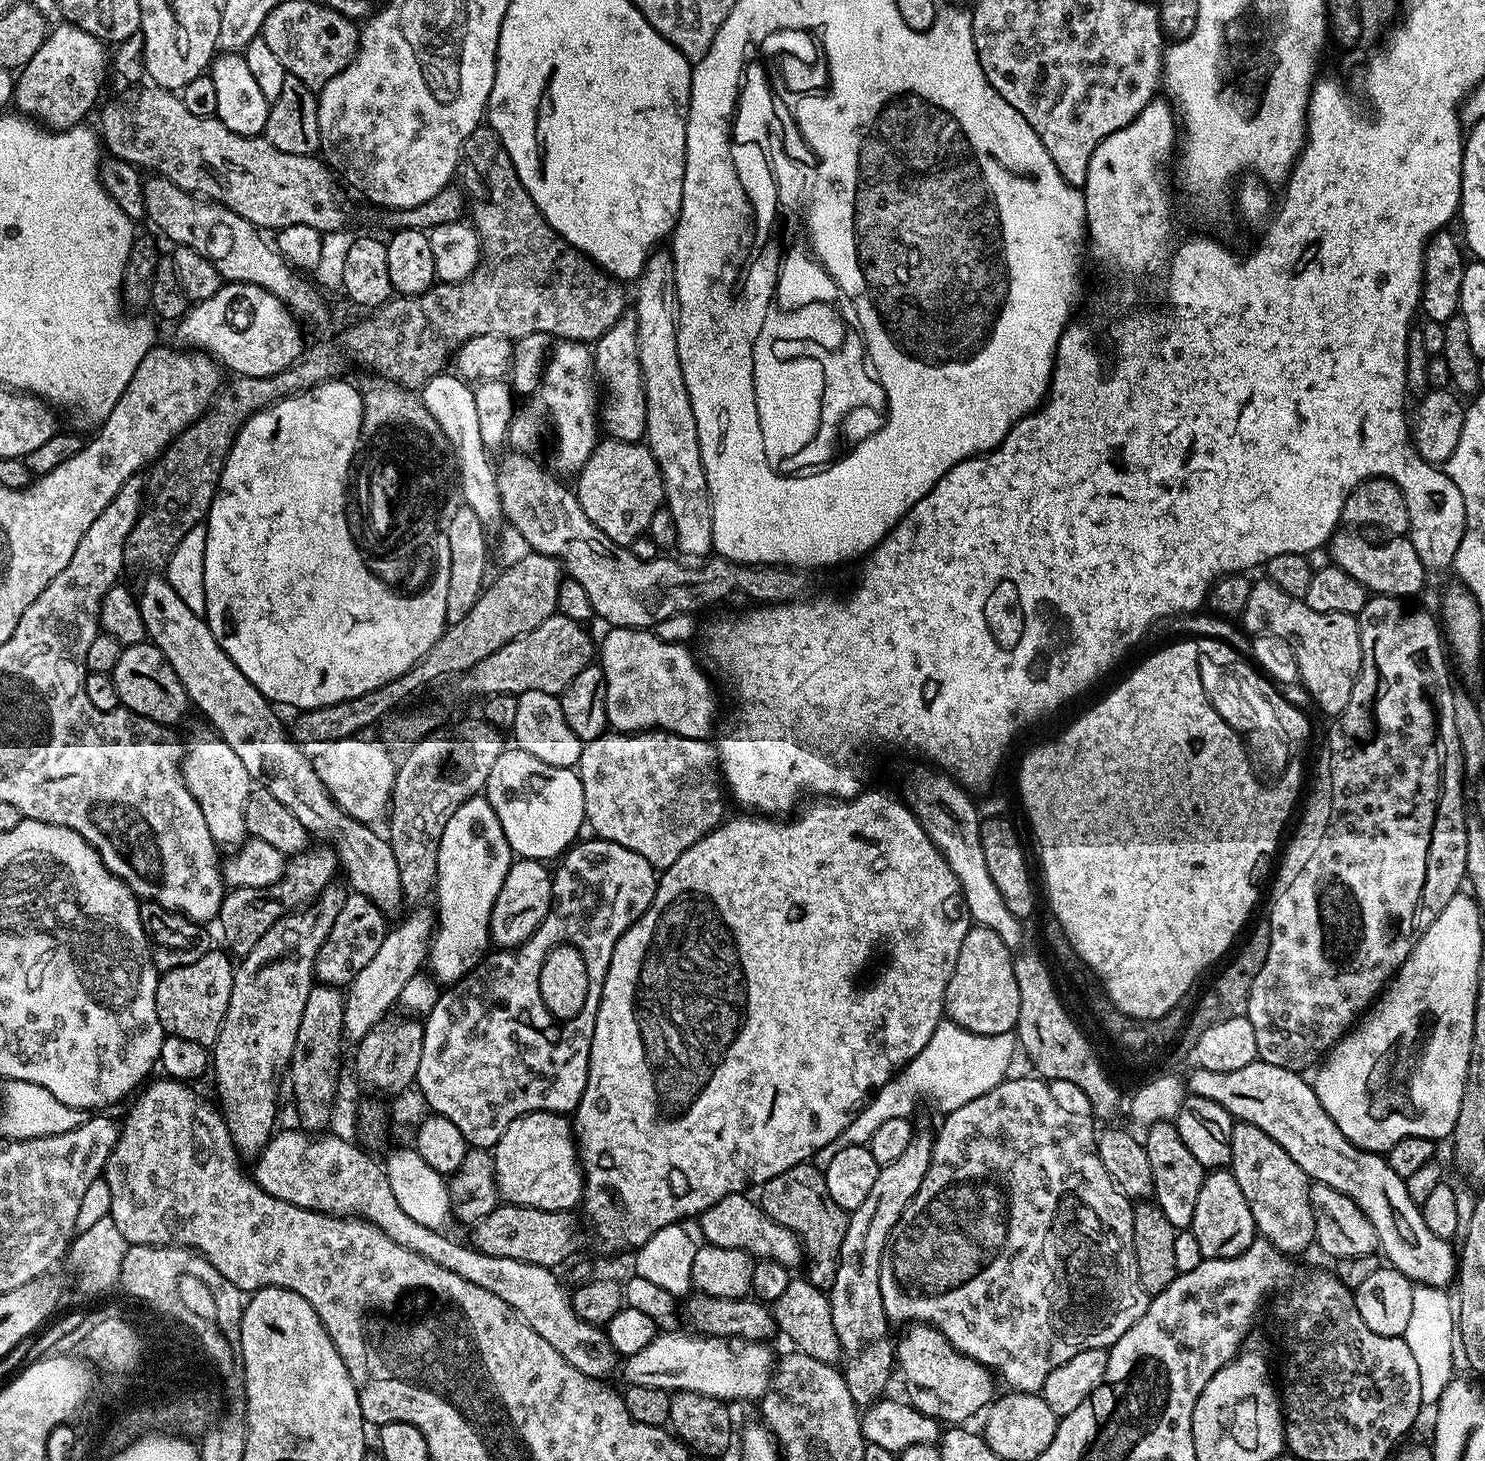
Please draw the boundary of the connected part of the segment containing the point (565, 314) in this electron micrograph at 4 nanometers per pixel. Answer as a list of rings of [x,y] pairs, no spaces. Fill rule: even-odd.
[[[481,126],[473,130],[470,138],[466,138],[464,150],[462,153],[462,176],[464,172],[464,184],[462,183],[462,191],[466,197],[467,207],[470,209],[470,223],[476,229],[478,238],[480,239],[480,261],[474,271],[469,274],[462,282],[454,282],[453,284],[441,284],[439,282],[432,285],[431,288],[424,292],[419,292],[416,296],[401,296],[381,304],[375,309],[365,320],[360,320],[357,324],[352,324],[340,336],[340,344],[344,347],[344,352],[352,360],[357,360],[364,368],[369,368],[369,373],[377,376],[383,376],[385,380],[392,380],[395,384],[400,384],[403,388],[420,390],[428,380],[434,378],[435,375],[443,373],[449,367],[450,361],[453,359],[456,349],[461,348],[466,342],[470,342],[470,338],[481,336],[482,334],[498,334],[509,338],[519,338],[526,334],[534,334],[535,332],[546,332],[549,337],[559,338],[560,340],[579,340],[581,342],[595,342],[599,340],[602,334],[606,334],[606,330],[610,330],[610,326],[614,326],[614,322],[618,322],[621,316],[625,315],[624,308],[624,288],[625,285],[621,281],[616,280],[613,276],[601,270],[597,264],[588,256],[582,255],[574,246],[570,246],[566,241],[554,231],[548,224],[548,219],[538,210],[538,206],[534,202],[534,198],[530,198],[530,194],[526,190],[526,186],[522,186],[522,182],[518,178],[518,174],[514,170],[514,166],[510,162],[510,154],[506,154],[506,150],[502,146],[502,142],[498,138],[498,134],[494,129]]]

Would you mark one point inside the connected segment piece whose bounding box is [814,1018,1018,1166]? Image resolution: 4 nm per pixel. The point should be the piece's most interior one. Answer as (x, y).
(956, 1066)

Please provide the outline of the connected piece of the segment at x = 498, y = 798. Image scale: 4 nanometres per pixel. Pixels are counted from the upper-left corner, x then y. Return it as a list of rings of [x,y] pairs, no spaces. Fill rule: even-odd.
[[[517,746],[505,747],[498,762],[494,762],[494,770],[490,770],[486,795],[494,814],[498,814],[498,822],[502,822],[506,842],[510,842],[517,857],[525,860],[549,862],[548,860],[555,861],[563,857],[564,853],[577,843],[581,835],[580,827],[583,829],[586,824],[579,771],[547,765],[546,762],[539,761],[534,755]]]

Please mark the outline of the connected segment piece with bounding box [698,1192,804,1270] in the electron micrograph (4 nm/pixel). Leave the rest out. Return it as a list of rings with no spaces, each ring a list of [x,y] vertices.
[[[735,1192],[724,1196],[714,1206],[701,1212],[698,1217],[700,1232],[703,1239],[714,1246],[726,1246],[737,1248],[743,1252],[749,1252],[754,1258],[761,1260],[773,1260],[782,1262],[789,1270],[801,1267],[804,1260],[804,1245],[801,1244],[793,1232],[786,1230],[786,1226],[778,1226],[767,1214],[760,1209],[759,1203],[752,1200],[744,1192]]]

